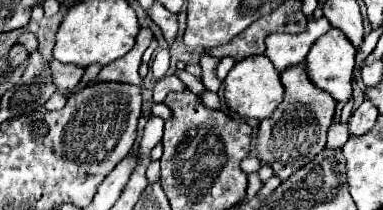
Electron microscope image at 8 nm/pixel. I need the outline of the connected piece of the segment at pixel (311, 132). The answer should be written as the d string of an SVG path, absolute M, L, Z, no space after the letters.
M295 65L293 69L281 73L281 83L285 87L285 99L269 119L261 121L255 149L261 165L269 165L281 183L285 183L325 147L327 129L335 115L335 101L327 93L321 93L321 89L313 89L313 85L309 85L305 65Z

